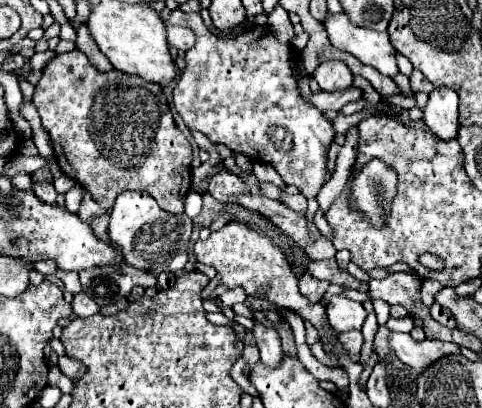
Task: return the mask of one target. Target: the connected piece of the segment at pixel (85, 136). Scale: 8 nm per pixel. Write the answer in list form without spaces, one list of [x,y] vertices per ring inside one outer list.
[[[74,49],[56,55],[44,67],[32,103],[40,113],[42,127],[50,135],[62,173],[82,183],[98,205],[110,209],[120,191],[138,189],[150,193],[162,209],[168,209],[168,213],[184,213],[184,197],[192,187],[192,149],[184,133],[176,127],[166,95],[158,83],[148,83],[138,75],[126,75],[120,71],[100,73],[90,65],[84,53]]]

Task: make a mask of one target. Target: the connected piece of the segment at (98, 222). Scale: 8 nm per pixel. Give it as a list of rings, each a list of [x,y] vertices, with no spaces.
[[[104,215],[104,217],[100,217],[100,219],[94,219],[94,223],[90,225],[92,227],[92,231],[96,233],[96,237],[100,237],[102,241],[106,241],[106,243],[110,243],[108,241],[108,215]]]

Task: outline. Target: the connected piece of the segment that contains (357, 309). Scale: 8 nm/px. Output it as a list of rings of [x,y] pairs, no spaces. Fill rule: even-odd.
[[[336,293],[328,299],[326,313],[328,313],[328,321],[336,333],[360,329],[364,319],[366,319],[362,303],[352,301],[352,299],[344,297],[342,293]]]

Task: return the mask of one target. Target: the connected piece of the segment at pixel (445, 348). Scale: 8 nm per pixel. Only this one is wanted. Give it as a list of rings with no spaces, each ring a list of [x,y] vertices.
[[[392,331],[388,337],[392,353],[408,367],[416,369],[418,373],[424,371],[432,361],[444,357],[444,355],[458,355],[460,347],[456,343],[446,341],[430,341],[424,339],[422,343],[414,341],[410,333],[396,333]]]

